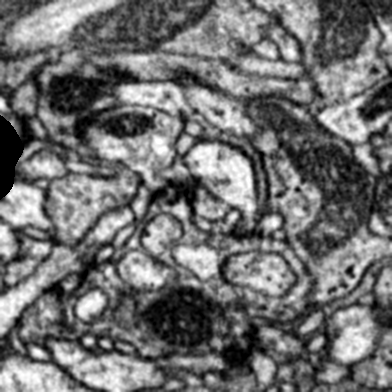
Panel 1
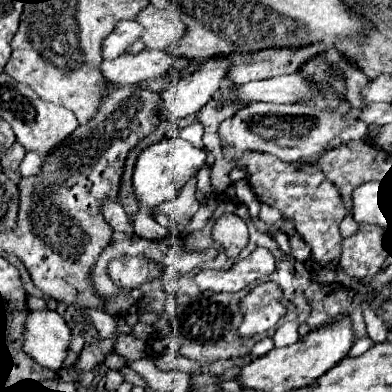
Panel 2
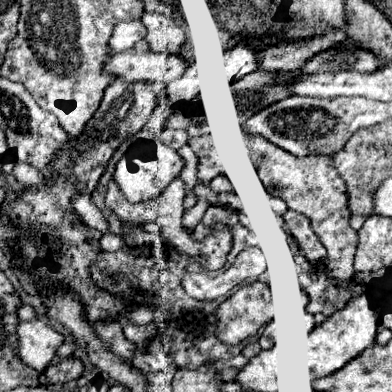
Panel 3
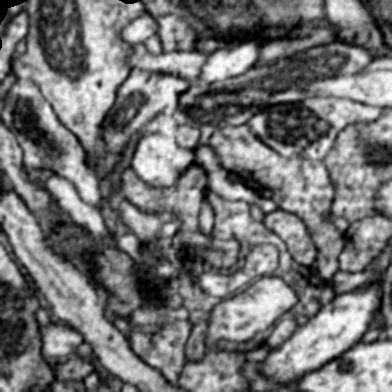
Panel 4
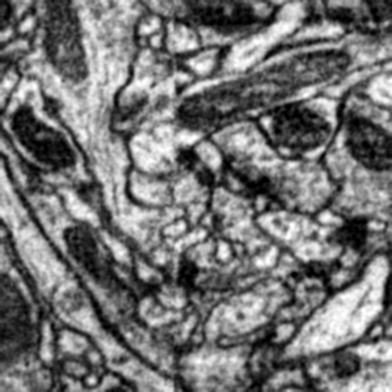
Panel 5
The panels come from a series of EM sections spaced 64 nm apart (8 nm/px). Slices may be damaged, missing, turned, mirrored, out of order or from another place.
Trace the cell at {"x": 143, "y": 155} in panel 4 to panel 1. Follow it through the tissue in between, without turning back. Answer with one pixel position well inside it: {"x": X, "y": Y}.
{"x": 227, "y": 174}

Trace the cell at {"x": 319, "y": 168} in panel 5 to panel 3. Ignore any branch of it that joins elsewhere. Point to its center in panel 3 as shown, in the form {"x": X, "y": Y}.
{"x": 311, "y": 186}

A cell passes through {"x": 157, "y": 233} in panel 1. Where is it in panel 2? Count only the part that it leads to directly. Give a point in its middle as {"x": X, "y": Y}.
{"x": 229, "y": 231}

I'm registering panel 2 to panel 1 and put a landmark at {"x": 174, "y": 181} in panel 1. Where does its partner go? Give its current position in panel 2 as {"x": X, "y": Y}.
{"x": 217, "y": 181}

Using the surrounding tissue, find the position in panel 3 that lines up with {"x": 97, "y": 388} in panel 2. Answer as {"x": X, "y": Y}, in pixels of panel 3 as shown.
{"x": 85, "y": 391}

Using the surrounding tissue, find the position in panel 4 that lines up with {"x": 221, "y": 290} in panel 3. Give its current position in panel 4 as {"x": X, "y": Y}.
{"x": 232, "y": 287}

